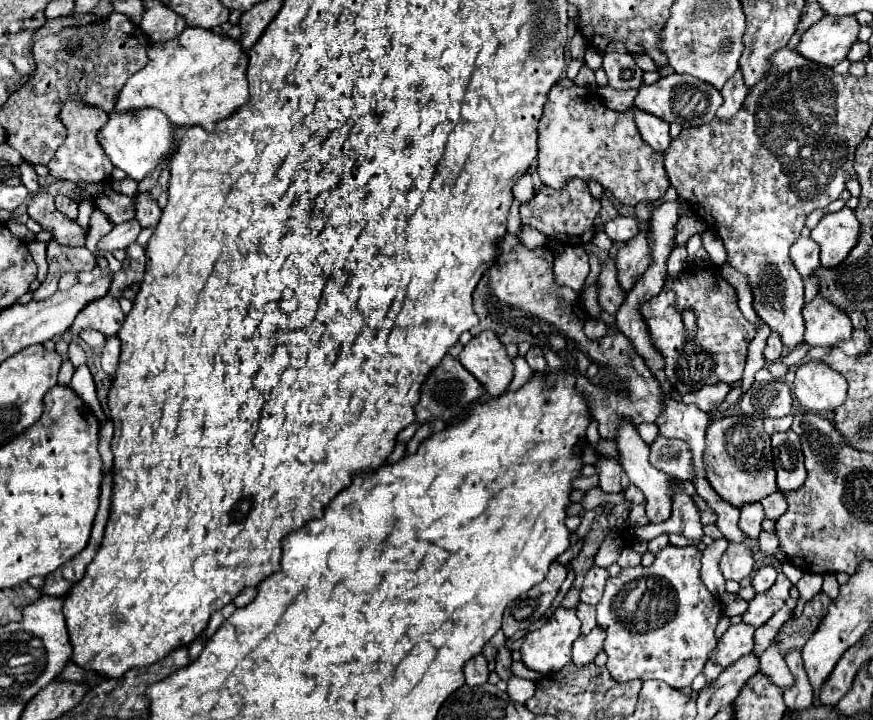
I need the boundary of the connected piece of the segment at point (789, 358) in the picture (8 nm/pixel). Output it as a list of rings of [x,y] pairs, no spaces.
[[[802,345],[802,347],[798,347],[798,349],[794,349],[794,351],[790,351],[790,353],[786,353],[786,355],[782,355],[778,361],[780,363],[784,363],[790,367],[790,365],[800,365],[802,361],[804,361],[804,353],[810,349],[810,345]]]

